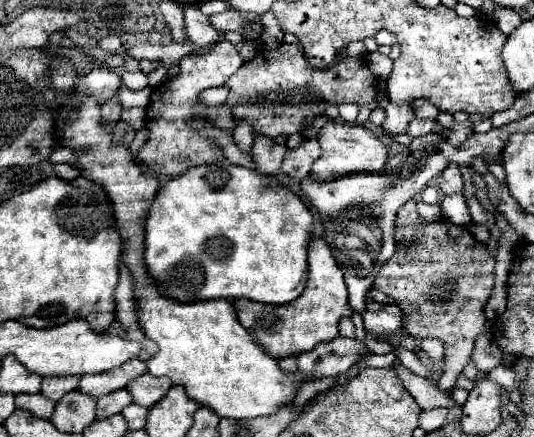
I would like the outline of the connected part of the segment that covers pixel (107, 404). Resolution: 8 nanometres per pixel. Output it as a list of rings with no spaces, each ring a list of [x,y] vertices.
[[[121,388],[121,390],[113,392],[113,394],[101,396],[97,400],[97,418],[101,420],[101,418],[109,418],[113,414],[119,414],[129,404],[133,404],[133,398],[131,398],[131,394],[125,388]]]

